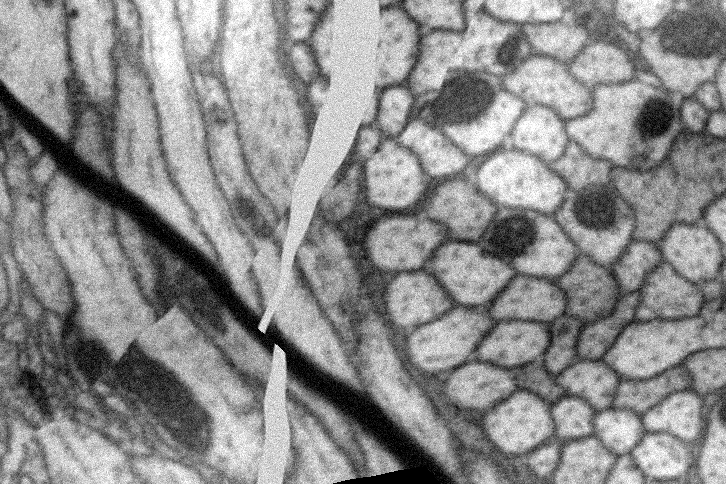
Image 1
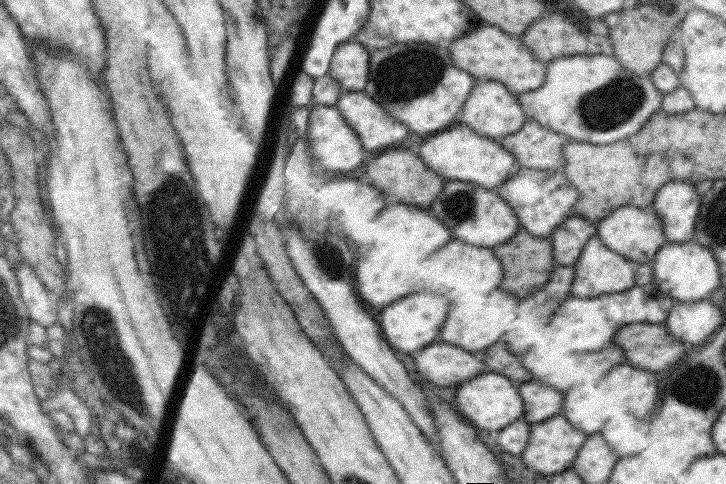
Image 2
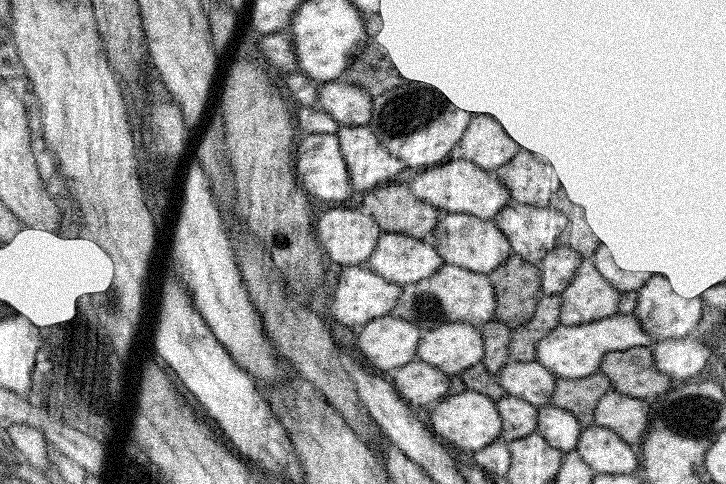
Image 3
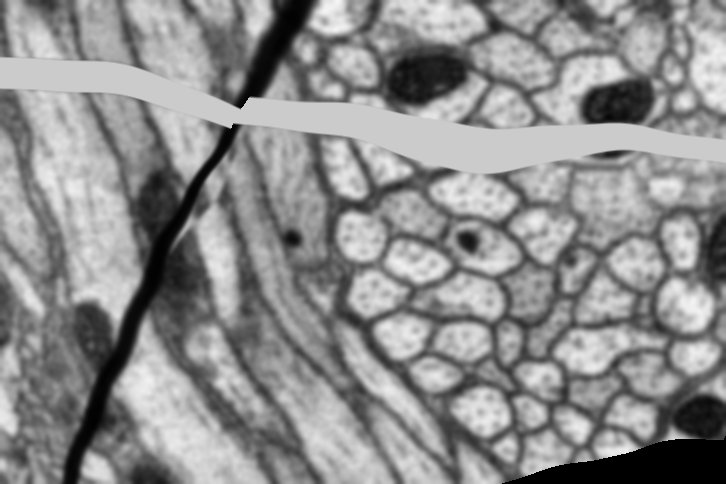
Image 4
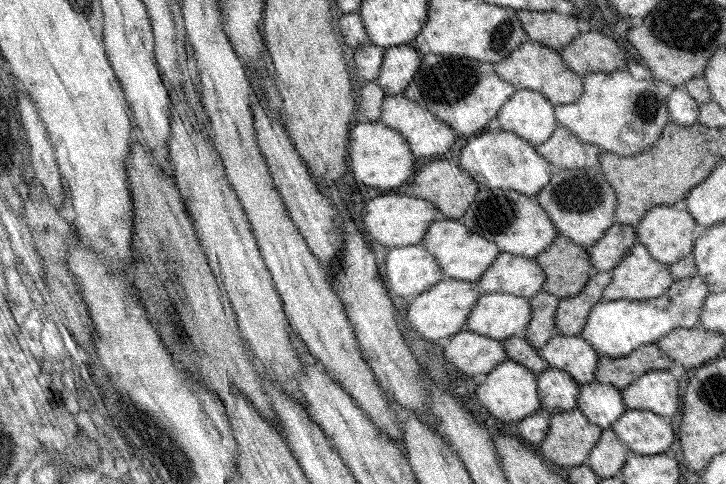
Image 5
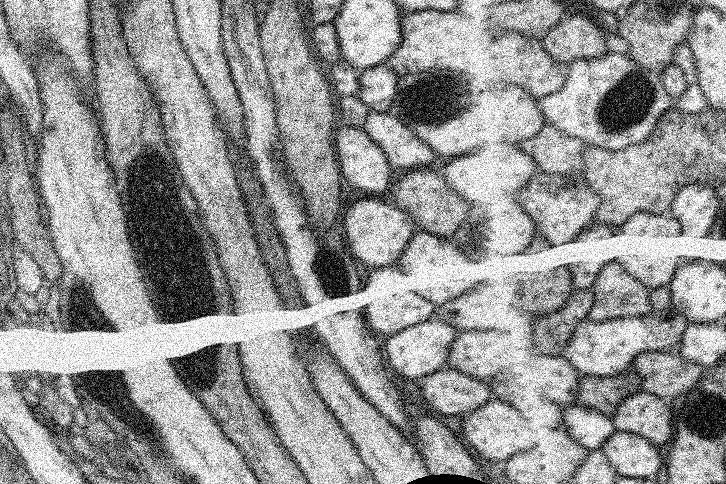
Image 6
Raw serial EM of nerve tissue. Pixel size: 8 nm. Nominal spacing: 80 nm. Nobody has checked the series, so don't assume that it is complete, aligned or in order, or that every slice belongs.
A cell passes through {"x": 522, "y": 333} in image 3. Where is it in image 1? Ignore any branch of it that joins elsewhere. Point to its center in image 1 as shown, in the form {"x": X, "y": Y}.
{"x": 595, "y": 338}

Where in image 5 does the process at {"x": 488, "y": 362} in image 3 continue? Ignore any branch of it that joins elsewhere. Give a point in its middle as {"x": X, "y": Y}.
{"x": 542, "y": 305}

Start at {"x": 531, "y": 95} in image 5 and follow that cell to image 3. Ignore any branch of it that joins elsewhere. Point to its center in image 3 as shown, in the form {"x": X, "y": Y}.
{"x": 485, "y": 144}

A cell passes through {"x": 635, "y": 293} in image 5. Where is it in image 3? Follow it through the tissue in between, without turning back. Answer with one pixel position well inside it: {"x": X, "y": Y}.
{"x": 589, "y": 298}

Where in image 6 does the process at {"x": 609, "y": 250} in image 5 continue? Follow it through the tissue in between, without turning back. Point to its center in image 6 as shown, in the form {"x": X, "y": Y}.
{"x": 584, "y": 268}

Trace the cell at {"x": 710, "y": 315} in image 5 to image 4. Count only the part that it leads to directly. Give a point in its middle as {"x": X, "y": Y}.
{"x": 693, "y": 358}

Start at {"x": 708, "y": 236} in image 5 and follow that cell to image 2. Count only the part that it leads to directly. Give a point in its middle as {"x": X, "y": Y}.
{"x": 685, "y": 273}

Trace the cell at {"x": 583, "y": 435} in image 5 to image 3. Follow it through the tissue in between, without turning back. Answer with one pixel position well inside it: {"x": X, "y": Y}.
{"x": 533, "y": 465}

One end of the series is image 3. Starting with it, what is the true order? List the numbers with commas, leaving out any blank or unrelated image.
3, 4, 2, 6, 1, 5

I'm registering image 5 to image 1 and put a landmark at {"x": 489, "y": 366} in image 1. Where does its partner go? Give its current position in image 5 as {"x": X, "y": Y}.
{"x": 472, "y": 338}

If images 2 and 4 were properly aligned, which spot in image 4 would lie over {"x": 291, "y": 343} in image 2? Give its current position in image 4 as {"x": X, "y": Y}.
{"x": 278, "y": 350}

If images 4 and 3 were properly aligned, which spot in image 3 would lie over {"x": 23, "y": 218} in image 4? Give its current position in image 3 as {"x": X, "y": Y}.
{"x": 33, "y": 192}

